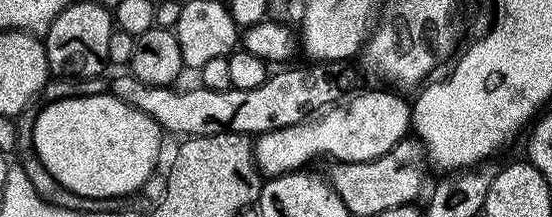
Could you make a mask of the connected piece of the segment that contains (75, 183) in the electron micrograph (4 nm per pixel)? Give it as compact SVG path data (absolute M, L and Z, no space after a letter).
M92 93L89 97L64 97L61 101L52 101L36 117L36 122L32 125L32 145L36 148L36 153L40 156L40 161L44 164L44 169L61 185L64 189L69 189L72 193L77 193L80 197L124 197L127 193L136 193L152 177L152 172L156 169L156 164L160 161L160 135L162 128L148 114L126 104L120 97L108 93Z

